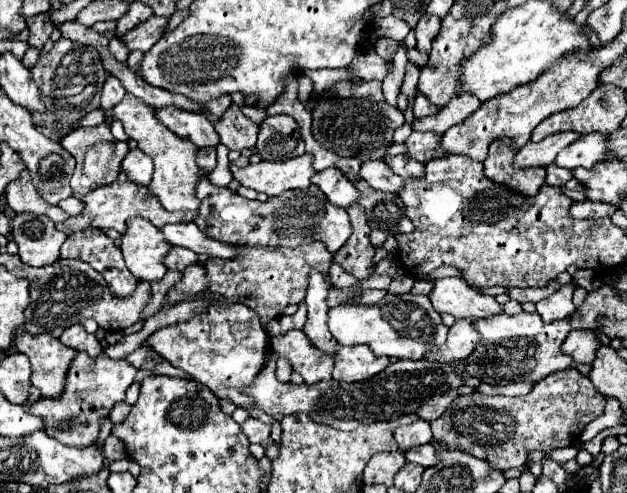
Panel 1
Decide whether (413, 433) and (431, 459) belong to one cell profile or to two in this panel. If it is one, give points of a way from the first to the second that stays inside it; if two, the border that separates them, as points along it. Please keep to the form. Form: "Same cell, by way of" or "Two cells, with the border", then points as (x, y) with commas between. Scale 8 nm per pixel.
Two cells, with the border (404, 453), (409, 452), (412, 448), (424, 444), (433, 443)

